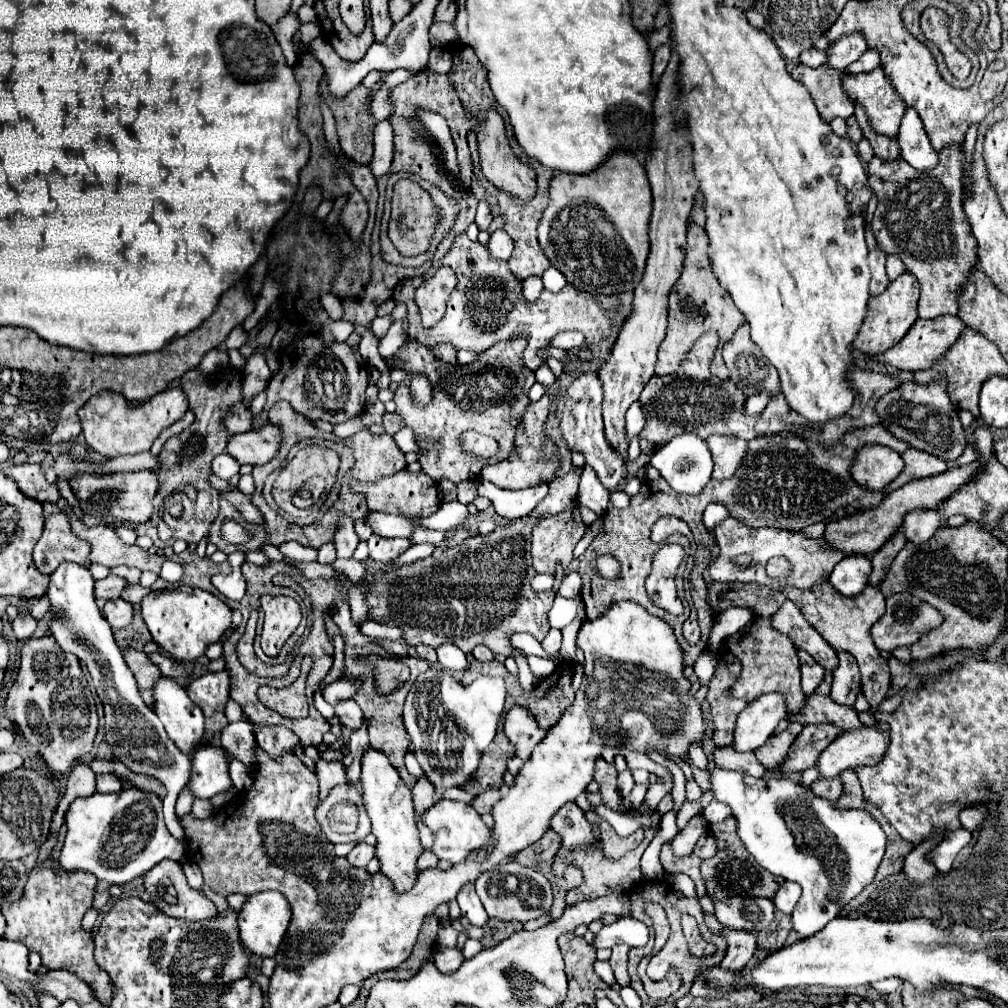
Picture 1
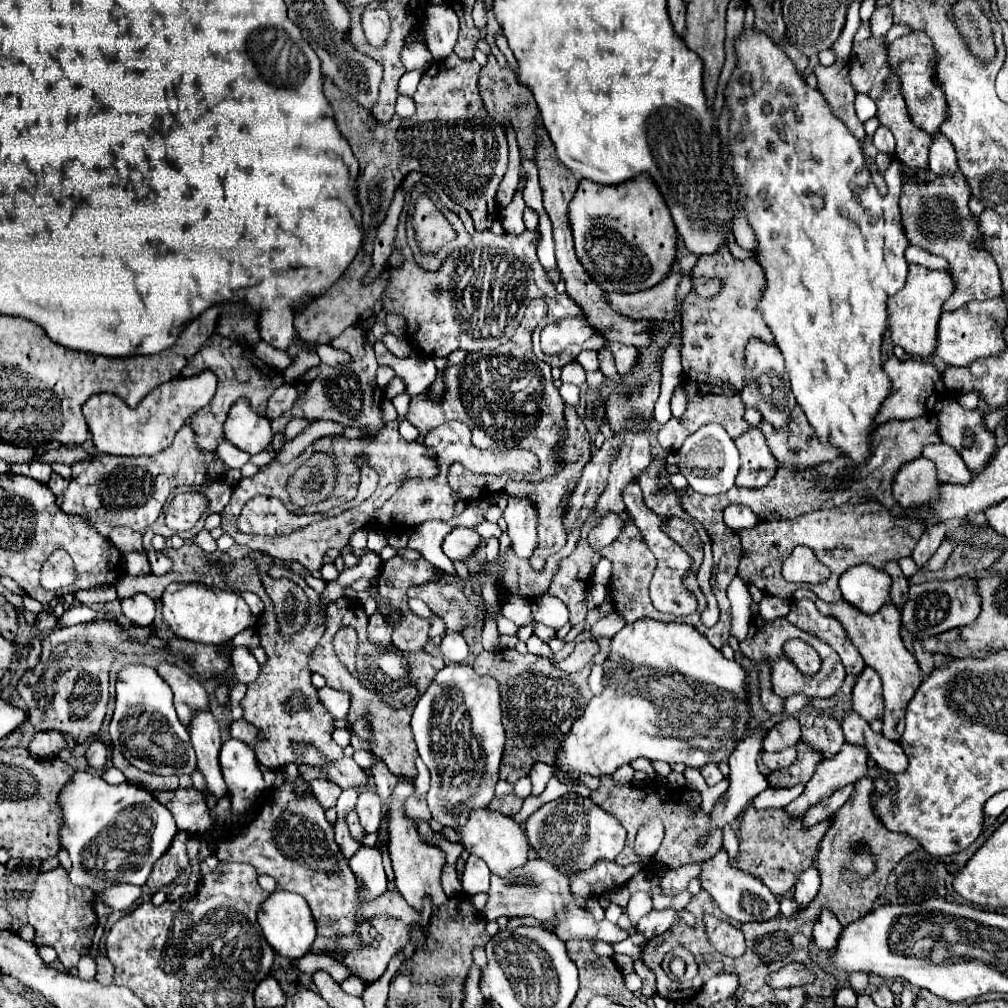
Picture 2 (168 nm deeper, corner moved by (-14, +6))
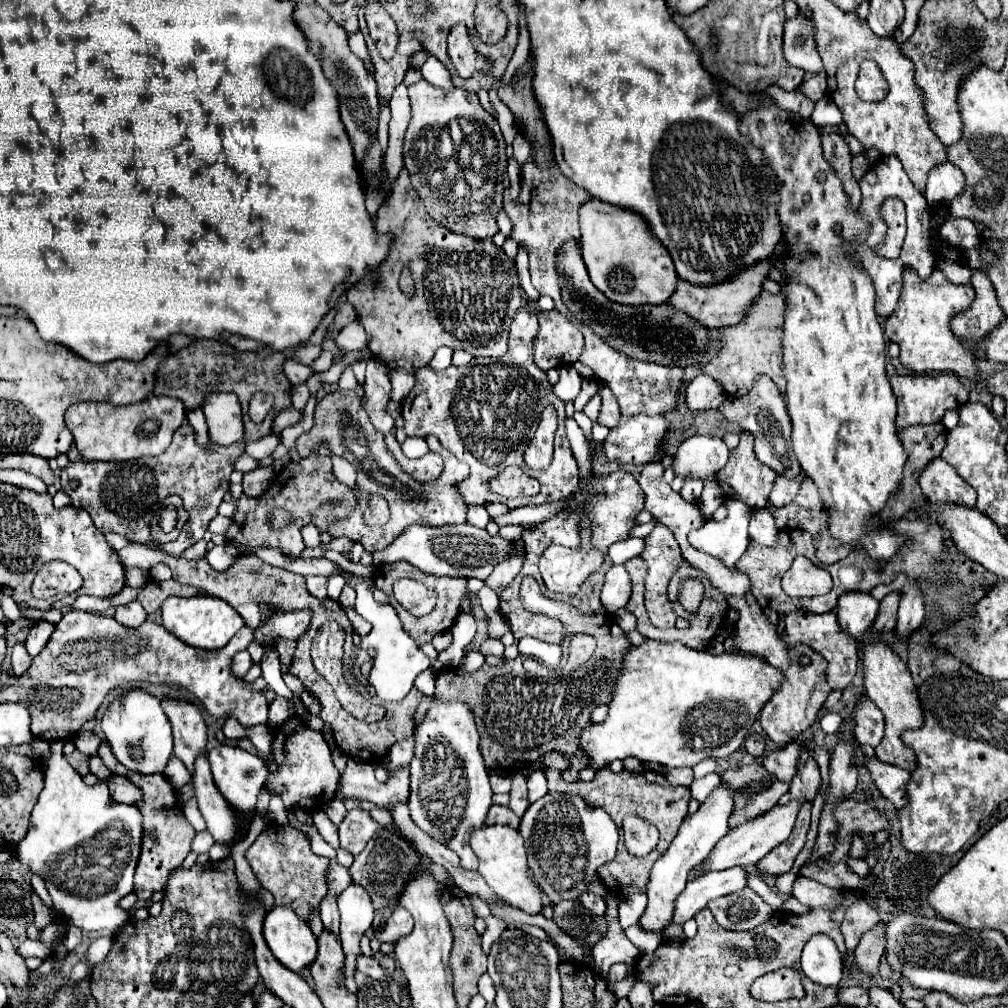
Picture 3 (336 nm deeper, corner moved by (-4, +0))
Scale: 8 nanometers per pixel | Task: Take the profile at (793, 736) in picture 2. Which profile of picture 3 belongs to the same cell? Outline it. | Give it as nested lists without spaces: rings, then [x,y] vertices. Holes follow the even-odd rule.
[[[750,734],[744,742],[744,748],[750,756],[760,758],[764,754],[764,736],[762,734]]]

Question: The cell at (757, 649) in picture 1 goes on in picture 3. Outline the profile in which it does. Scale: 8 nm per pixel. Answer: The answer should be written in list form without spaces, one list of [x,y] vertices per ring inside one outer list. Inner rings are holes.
[[[804,752],[800,756],[800,764],[798,764],[798,772],[790,784],[790,800],[806,800],[812,802],[818,794],[818,788],[822,784],[820,778],[820,768],[814,760],[814,756],[810,752]]]

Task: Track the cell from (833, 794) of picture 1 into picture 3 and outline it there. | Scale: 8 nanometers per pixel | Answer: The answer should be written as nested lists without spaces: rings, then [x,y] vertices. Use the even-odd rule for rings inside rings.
[[[802,804],[790,838],[784,844],[780,844],[780,848],[774,848],[768,856],[764,856],[764,860],[756,862],[756,866],[762,874],[780,876],[780,874],[792,870],[798,852],[806,844],[806,834],[810,830],[810,808],[812,808],[812,804]]]

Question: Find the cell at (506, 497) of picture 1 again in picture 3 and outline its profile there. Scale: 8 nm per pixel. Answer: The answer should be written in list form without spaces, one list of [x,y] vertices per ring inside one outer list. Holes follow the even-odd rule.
[[[506,560],[502,564],[498,564],[494,568],[494,572],[486,578],[486,584],[498,592],[500,588],[508,588],[512,584],[512,580],[518,576],[518,572],[522,570],[522,564],[524,560]]]

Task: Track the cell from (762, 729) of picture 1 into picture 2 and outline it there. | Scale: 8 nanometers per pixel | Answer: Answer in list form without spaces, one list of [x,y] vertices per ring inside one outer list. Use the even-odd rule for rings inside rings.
[[[756,726],[756,728],[750,728],[746,738],[742,742],[738,742],[738,746],[734,748],[734,752],[730,754],[728,758],[728,764],[730,764],[730,788],[728,788],[728,794],[726,794],[726,802],[720,804],[716,802],[714,810],[712,810],[712,824],[716,828],[722,828],[724,824],[730,824],[734,818],[738,818],[738,814],[750,804],[752,798],[756,798],[762,790],[768,788],[768,780],[764,774],[760,774],[758,770],[758,754],[762,752],[762,744],[764,744],[764,736],[766,736],[766,728],[764,726]]]

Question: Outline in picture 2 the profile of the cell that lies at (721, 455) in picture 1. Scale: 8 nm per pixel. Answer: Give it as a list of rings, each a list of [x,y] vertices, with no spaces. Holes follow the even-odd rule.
[[[752,428],[738,436],[736,446],[740,450],[740,470],[736,476],[738,486],[746,488],[762,488],[776,472],[776,458],[768,450],[766,438],[760,430]]]

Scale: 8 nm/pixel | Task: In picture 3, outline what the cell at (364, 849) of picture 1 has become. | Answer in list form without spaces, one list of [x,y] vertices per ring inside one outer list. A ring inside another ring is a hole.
[[[348,886],[338,896],[338,908],[340,908],[340,940],[344,950],[344,988],[348,992],[356,992],[354,972],[356,972],[356,960],[362,956],[360,950],[360,938],[370,928],[374,920],[372,912],[372,900],[368,900],[368,892],[364,888]]]

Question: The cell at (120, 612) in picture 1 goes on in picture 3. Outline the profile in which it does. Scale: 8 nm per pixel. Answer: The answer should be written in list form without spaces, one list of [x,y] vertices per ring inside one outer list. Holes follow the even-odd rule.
[[[130,602],[130,604],[126,604],[126,606],[118,606],[114,618],[116,618],[120,624],[128,626],[128,628],[136,628],[136,626],[144,624],[146,612],[144,612],[144,608],[142,608],[140,602]]]

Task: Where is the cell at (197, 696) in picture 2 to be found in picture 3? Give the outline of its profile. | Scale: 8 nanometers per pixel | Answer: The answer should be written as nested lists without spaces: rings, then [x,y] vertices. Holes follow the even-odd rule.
[[[162,700],[162,708],[172,724],[174,754],[194,774],[194,762],[206,752],[206,724],[198,706],[182,700]]]

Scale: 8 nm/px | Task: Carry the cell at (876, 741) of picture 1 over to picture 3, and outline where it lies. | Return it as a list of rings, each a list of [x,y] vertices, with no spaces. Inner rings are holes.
[[[792,800],[786,806],[776,804],[772,810],[758,816],[756,820],[748,820],[740,828],[730,830],[724,838],[718,840],[718,844],[704,858],[704,862],[700,862],[698,866],[694,866],[690,870],[690,878],[702,876],[702,870],[710,872],[710,870],[724,870],[724,868],[732,868],[732,866],[750,866],[750,864],[756,864],[758,860],[762,860],[772,848],[776,848],[790,836],[792,826],[796,822],[796,812],[800,810],[800,804],[802,804],[802,800]]]

